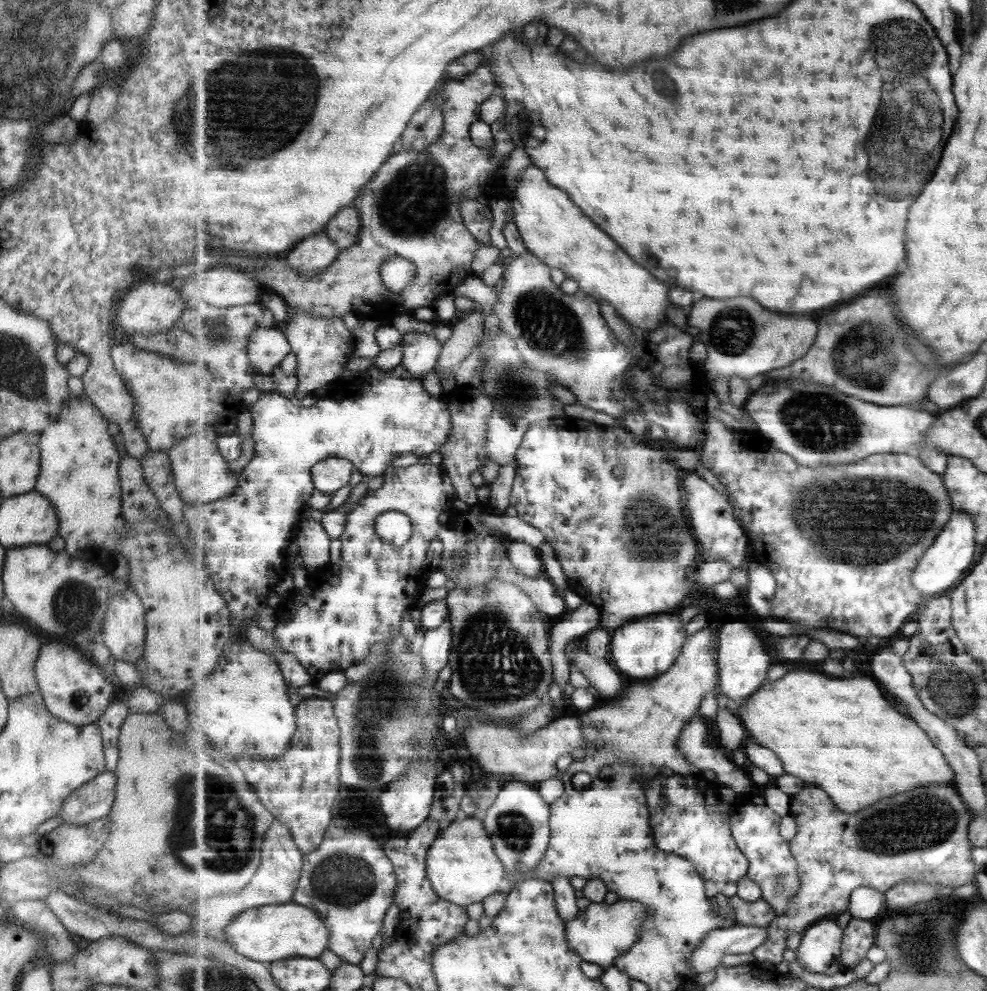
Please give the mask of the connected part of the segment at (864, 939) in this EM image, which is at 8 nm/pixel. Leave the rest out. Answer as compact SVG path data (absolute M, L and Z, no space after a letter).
M853 918L844 931L841 965L843 971L847 971L868 958L868 952L876 945L877 935L873 924L859 918Z

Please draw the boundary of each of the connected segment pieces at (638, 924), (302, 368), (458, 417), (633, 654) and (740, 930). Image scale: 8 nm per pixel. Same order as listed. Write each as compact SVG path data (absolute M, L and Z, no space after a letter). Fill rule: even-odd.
M619 899L614 903L590 903L587 910L571 922L566 923L569 950L575 952L583 961L593 962L605 968L612 967L623 953L646 932L646 922L652 919L650 906L643 902Z
M295 311L287 322L286 335L297 358L295 373L300 383L295 392L296 397L305 398L309 393L314 394L315 390L332 386L339 381L349 359L350 345L354 344L353 332L349 332L341 318L321 318Z
M458 385L443 399L447 402L451 413L451 432L448 441L441 446L439 452L442 455L441 467L450 476L451 482L455 486L458 500L466 503L467 506L479 504L477 500L477 487L471 482L473 472L481 472L481 468L490 461L488 450L489 418L495 408L494 399L489 394L485 394L481 388L471 385Z
M660 613L635 618L612 632L612 662L625 675L656 679L678 661L687 639L687 626L681 620L681 613Z
M735 924L712 930L693 952L689 965L696 975L704 972L717 972L723 958L731 954L753 954L756 948L768 937L767 928Z

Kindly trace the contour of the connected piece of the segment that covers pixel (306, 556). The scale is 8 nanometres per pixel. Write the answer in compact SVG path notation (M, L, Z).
M301 522L295 534L300 548L299 556L310 574L314 575L322 566L330 565L329 552L333 540L321 522Z

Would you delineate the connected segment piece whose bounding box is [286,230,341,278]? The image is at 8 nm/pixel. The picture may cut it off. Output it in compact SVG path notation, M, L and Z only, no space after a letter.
M327 230L302 239L302 241L287 256L296 272L313 278L322 268L327 268L337 260L341 252L340 246L329 236Z

